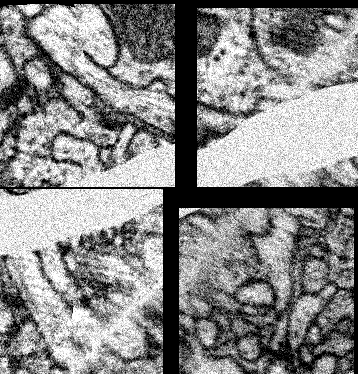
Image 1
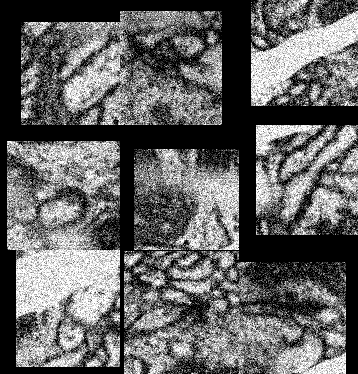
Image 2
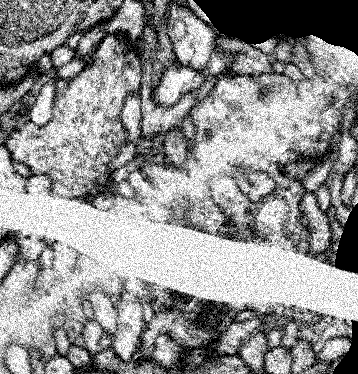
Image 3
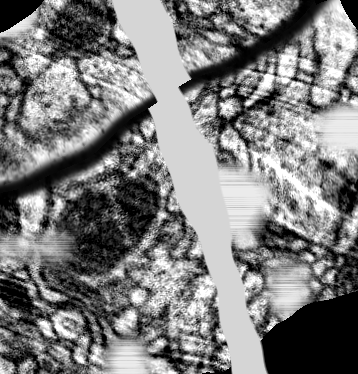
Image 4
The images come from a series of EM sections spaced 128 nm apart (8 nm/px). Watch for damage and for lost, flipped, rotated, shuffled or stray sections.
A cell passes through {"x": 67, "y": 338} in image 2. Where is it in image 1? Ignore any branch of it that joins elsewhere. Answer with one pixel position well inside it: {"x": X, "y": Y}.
{"x": 208, "y": 330}

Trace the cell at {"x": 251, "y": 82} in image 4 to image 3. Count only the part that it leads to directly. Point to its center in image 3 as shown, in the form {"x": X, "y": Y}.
{"x": 175, "y": 153}

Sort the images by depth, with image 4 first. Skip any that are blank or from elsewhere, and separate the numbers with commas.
4, 3, 1, 2

